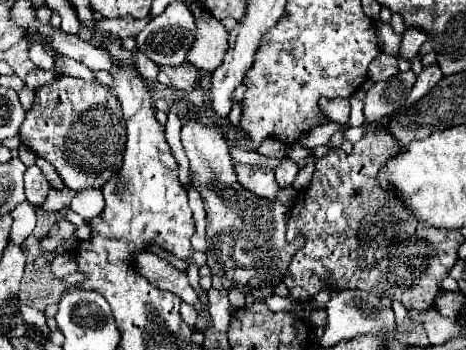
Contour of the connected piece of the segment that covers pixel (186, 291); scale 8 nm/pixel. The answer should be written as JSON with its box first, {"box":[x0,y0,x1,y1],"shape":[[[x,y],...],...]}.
{"box":[134,250,202,312],"shape":[[[142,250],[142,252],[134,254],[134,272],[142,274],[152,286],[168,290],[168,292],[174,292],[184,302],[194,304],[198,312],[202,310],[202,304],[198,302],[198,296],[192,290],[186,274],[176,270],[172,264],[168,264],[162,258],[158,258],[150,250]]]}

